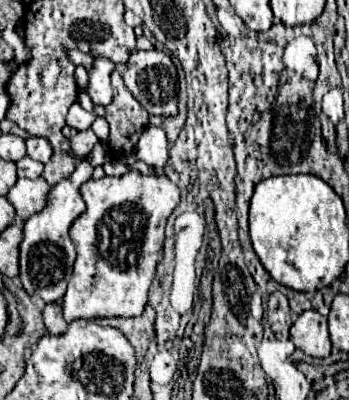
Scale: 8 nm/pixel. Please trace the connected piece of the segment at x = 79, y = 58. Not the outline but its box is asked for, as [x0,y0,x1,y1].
[67,49,93,67]

